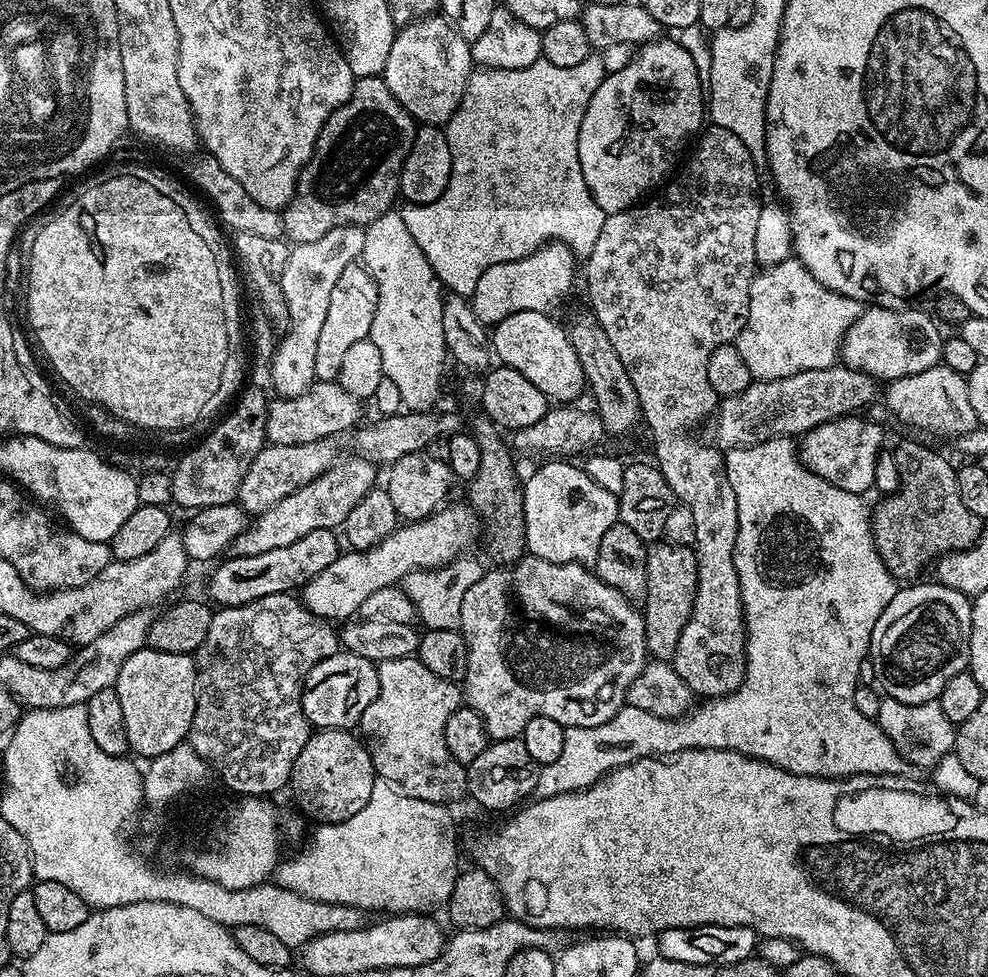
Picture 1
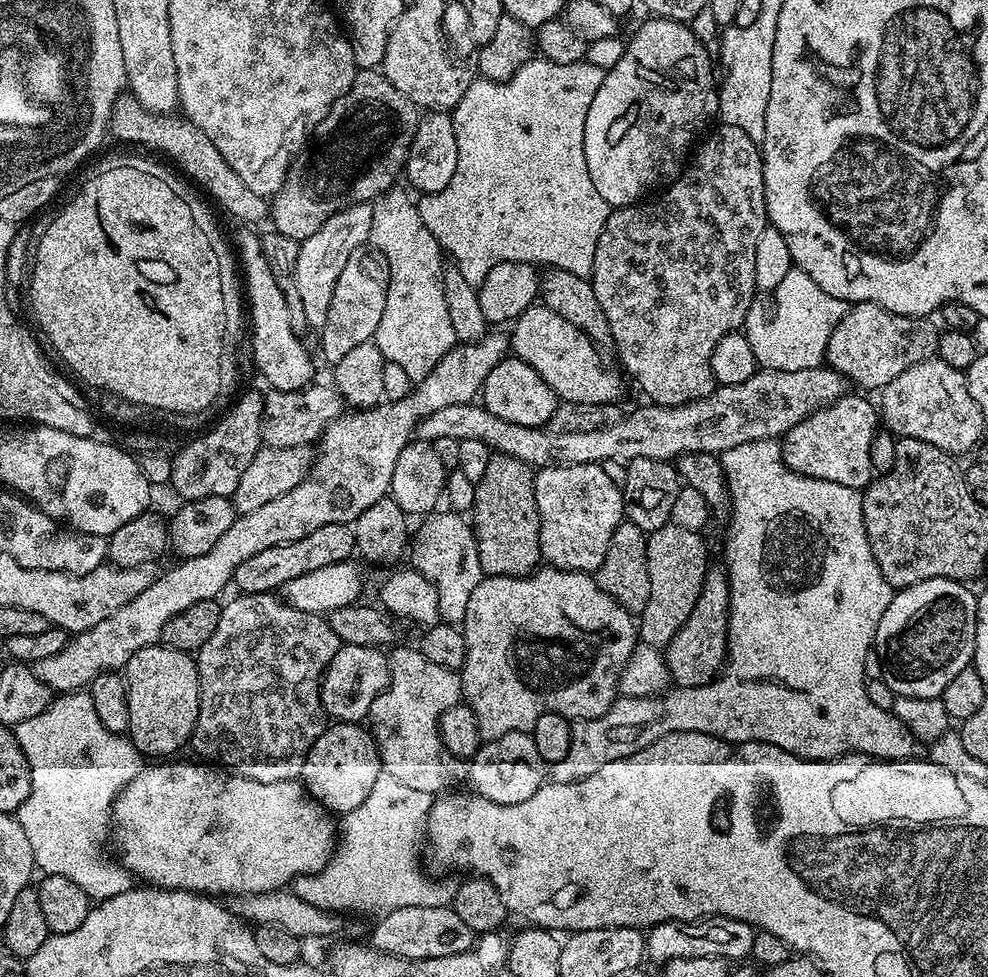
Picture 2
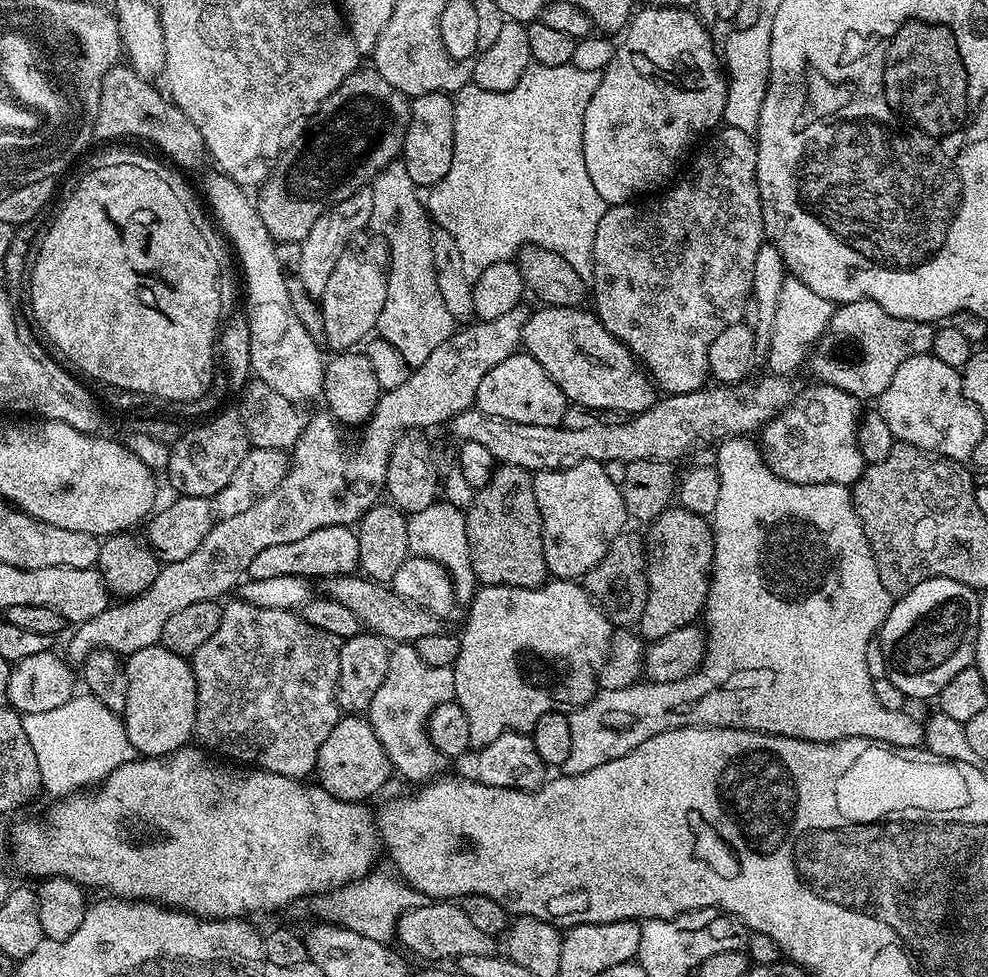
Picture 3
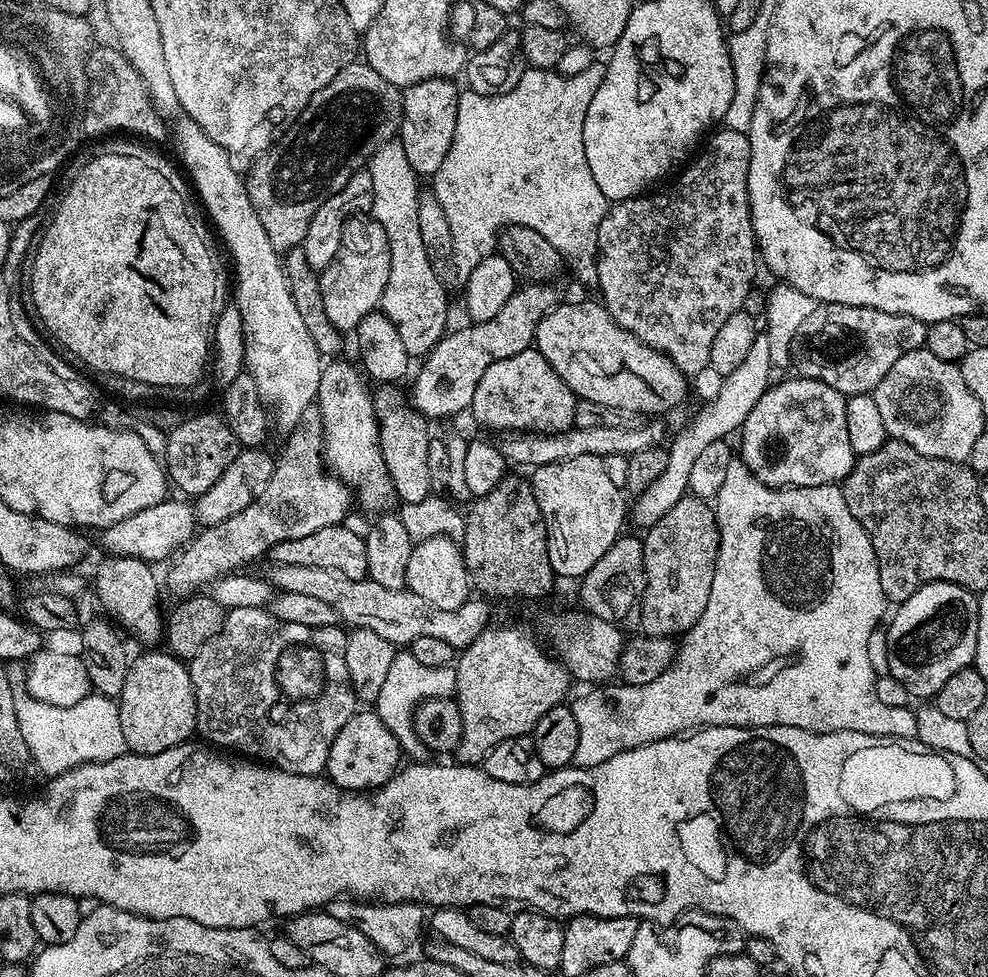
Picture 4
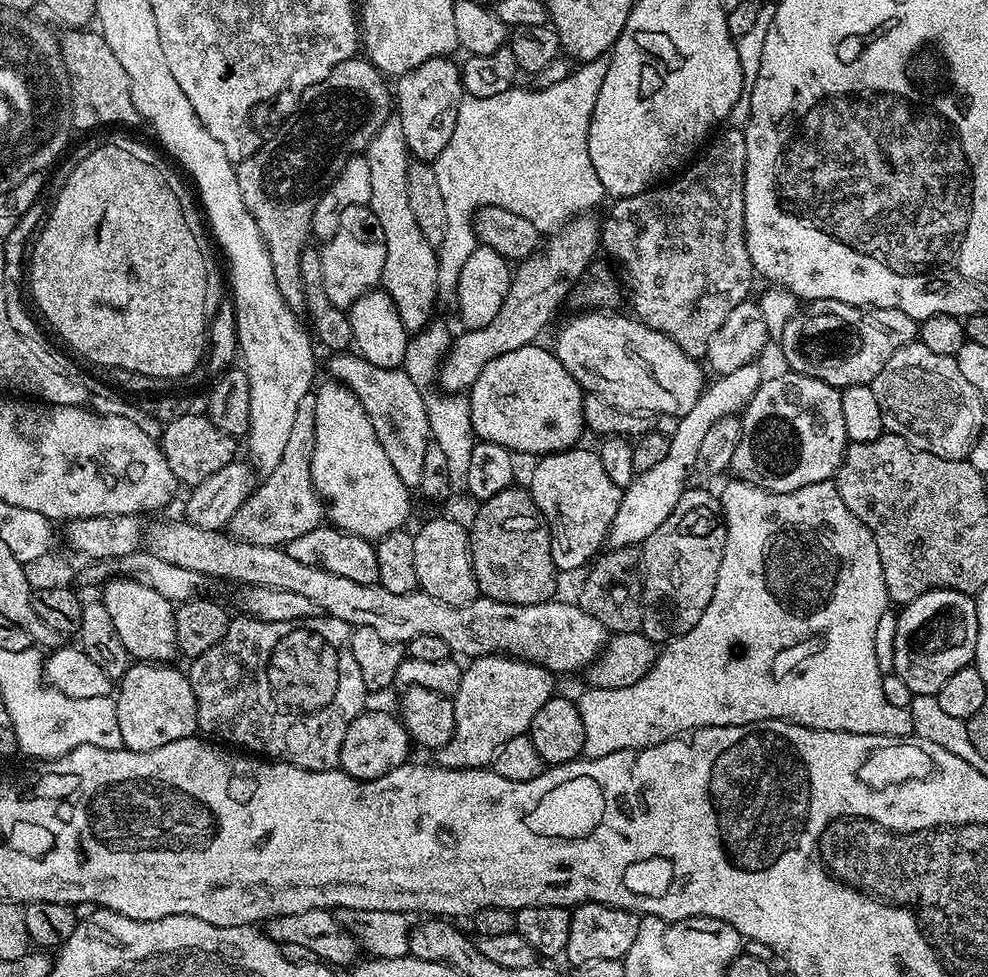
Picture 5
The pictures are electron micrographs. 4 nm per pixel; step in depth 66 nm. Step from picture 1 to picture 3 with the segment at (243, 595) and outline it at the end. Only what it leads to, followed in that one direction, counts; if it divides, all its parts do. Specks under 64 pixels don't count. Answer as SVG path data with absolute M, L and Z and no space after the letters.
M343 524L342 526L322 526L322 530L314 530L314 534L306 534L306 538L297 538L294 542L282 542L278 546L261 550L254 558L254 562L250 562L246 576L249 580L282 575L327 578L351 576L359 567L358 538L349 525Z

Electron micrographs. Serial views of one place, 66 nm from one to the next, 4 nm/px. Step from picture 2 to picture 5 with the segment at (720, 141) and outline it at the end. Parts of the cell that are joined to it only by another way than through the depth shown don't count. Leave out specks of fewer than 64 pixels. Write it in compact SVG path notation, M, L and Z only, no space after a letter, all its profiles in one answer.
M729 127L727 131L722 133L716 141L713 139L711 141L711 144L713 143L712 149L700 161L697 159L691 166L685 167L675 177L677 180L673 184L665 183L663 186L653 186L647 192L639 192L633 196L619 197L613 203L616 205L609 210L608 217L603 217L602 231L600 233L600 243L603 251L606 250L610 255L616 256L617 262L624 267L624 284L628 287L628 300L632 303L632 309L630 309L631 315L648 328L666 333L671 340L678 344L681 350L688 353L689 356L694 357L699 357L701 354L707 353L710 338L718 330L718 326L722 326L722 322L726 322L726 317L730 315L730 310L734 310L734 306L745 303L749 299L748 291L752 288L752 280L754 281L754 269L750 262L748 251L746 250L746 238L744 237L744 163L746 162L746 138L741 129Z

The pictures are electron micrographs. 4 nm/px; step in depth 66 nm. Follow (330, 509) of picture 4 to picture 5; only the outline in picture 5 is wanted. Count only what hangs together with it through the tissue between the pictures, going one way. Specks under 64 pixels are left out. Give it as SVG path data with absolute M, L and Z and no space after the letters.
M309 394L298 402L298 410L294 413L294 423L290 429L290 439L286 442L286 450L282 450L282 458L278 466L263 477L264 481L255 485L248 501L234 514L228 524L227 531L238 540L245 540L258 546L286 546L294 538L302 534L310 534L310 530L321 527L326 520L326 505L319 496L314 494L312 475L310 474L310 458L314 454L314 402L315 395Z

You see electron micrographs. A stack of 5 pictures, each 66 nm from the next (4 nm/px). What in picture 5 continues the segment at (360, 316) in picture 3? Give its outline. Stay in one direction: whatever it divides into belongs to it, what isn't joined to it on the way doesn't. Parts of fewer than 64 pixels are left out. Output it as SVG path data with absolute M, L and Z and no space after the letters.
M369 205L346 206L346 210L342 210L338 228L323 245L320 257L326 295L333 309L351 308L362 294L373 291L381 283L386 266L386 234L382 234L382 226L378 226L378 218Z

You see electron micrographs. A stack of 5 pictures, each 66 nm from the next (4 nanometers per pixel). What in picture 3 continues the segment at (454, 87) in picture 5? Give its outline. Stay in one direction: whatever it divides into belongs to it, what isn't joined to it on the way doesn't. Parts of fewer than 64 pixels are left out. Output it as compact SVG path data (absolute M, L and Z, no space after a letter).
M446 92L422 94L411 101L402 162L406 166L406 174L410 174L412 181L421 189L427 190L442 182L446 178L446 170L450 170L450 158L454 158L455 109L453 97Z

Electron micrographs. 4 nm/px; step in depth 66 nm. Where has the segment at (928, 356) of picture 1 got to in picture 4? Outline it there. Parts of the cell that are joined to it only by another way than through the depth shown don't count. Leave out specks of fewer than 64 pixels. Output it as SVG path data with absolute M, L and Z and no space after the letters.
M825 304L817 311L815 317L808 321L806 331L793 340L790 353L791 367L796 367L801 377L806 380L817 380L845 396L871 394L886 378L886 373L902 354L913 352L924 347L928 325L918 318L910 318L906 314L890 314L873 308L862 306L846 306L845 304Z

